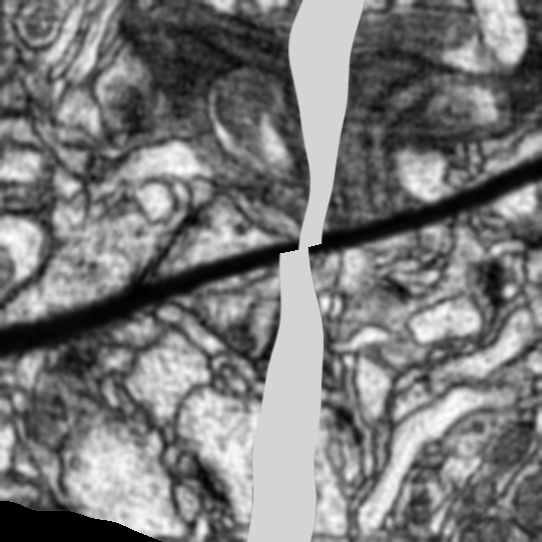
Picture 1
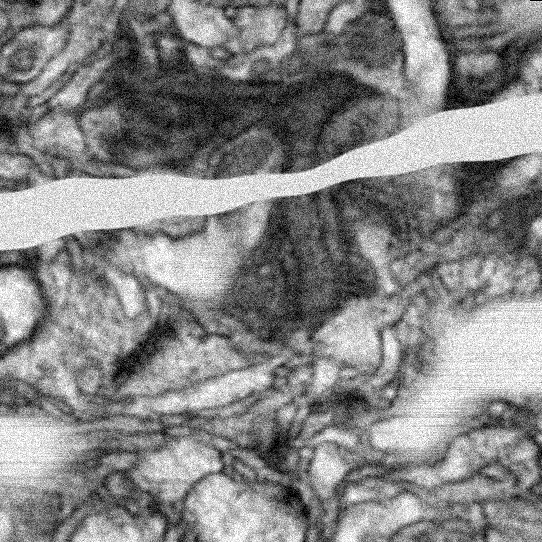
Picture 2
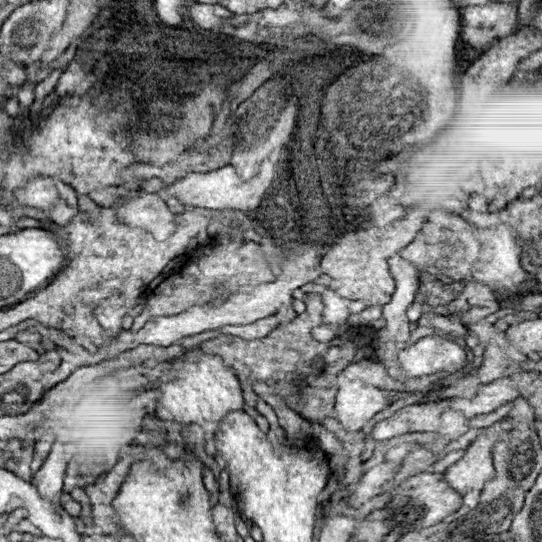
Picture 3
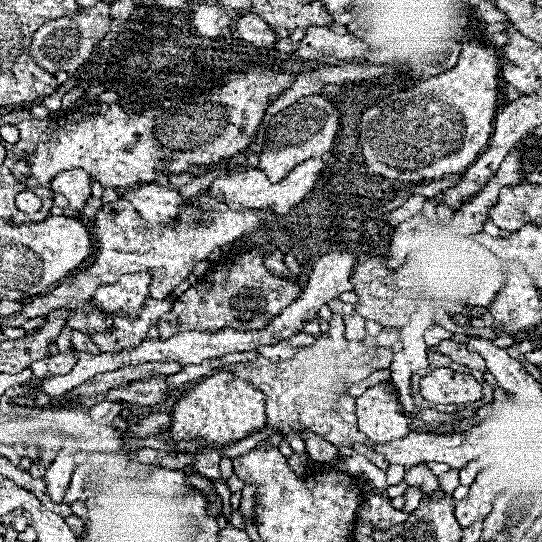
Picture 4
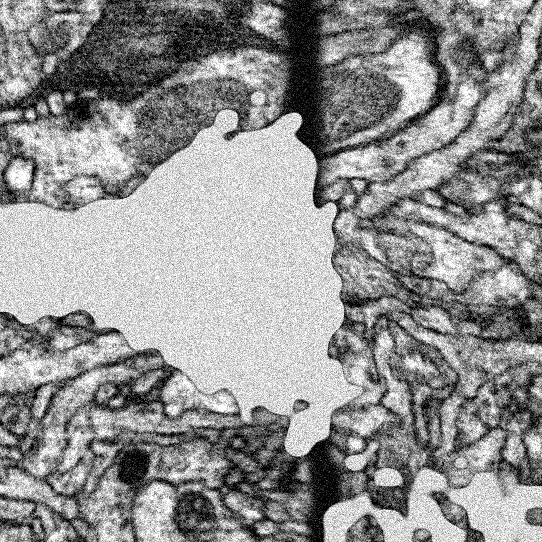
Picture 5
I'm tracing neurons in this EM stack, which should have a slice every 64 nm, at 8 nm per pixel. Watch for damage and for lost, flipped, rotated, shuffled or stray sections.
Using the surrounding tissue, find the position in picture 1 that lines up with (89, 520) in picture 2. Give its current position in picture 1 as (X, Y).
(92, 435)

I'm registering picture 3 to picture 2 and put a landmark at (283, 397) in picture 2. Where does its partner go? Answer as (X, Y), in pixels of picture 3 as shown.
(304, 324)

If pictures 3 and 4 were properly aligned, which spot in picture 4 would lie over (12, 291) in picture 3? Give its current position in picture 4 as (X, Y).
(31, 282)

